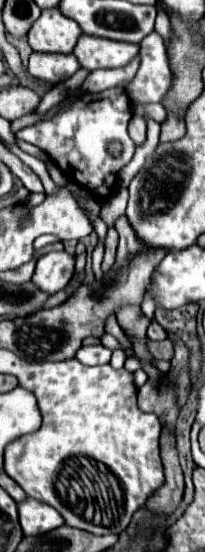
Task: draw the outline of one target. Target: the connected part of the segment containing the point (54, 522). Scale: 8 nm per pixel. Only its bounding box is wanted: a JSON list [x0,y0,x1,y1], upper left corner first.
[19,498,65,536]

